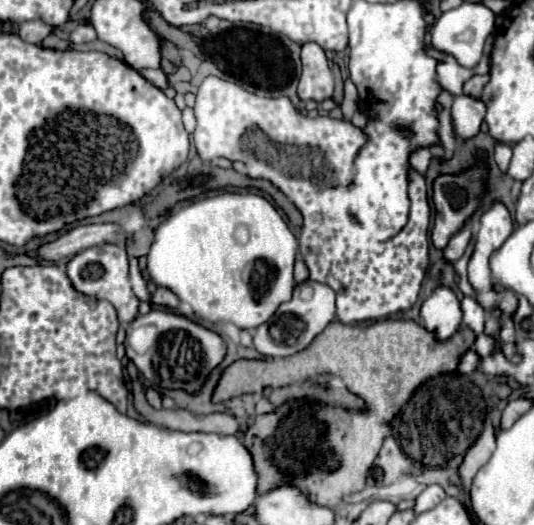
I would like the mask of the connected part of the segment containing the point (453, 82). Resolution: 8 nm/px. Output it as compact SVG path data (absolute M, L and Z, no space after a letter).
M427 49L427 53L439 59L439 65L437 65L437 79L439 79L439 83L443 85L443 89L447 89L447 91L451 91L453 95L461 95L461 93L463 93L463 85L465 85L465 81L467 81L467 79L471 79L471 77L473 77L473 75L475 74L480 74L480 75L487 74L490 70L490 56L489 55L484 55L484 56L488 56L488 59L487 58L482 59L476 67L474 67L473 69L468 69L467 67L463 67L463 65L459 65L459 63L457 63L457 61L455 61L455 59L451 57L451 55L443 55L443 53L437 53L435 49Z

